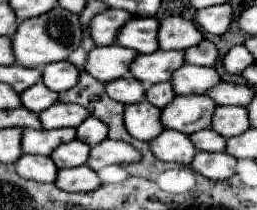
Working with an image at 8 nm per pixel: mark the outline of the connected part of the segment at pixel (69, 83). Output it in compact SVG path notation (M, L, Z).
M70 61L50 63L50 65L44 65L42 69L42 83L56 93L72 89L76 81L78 81L78 69Z

